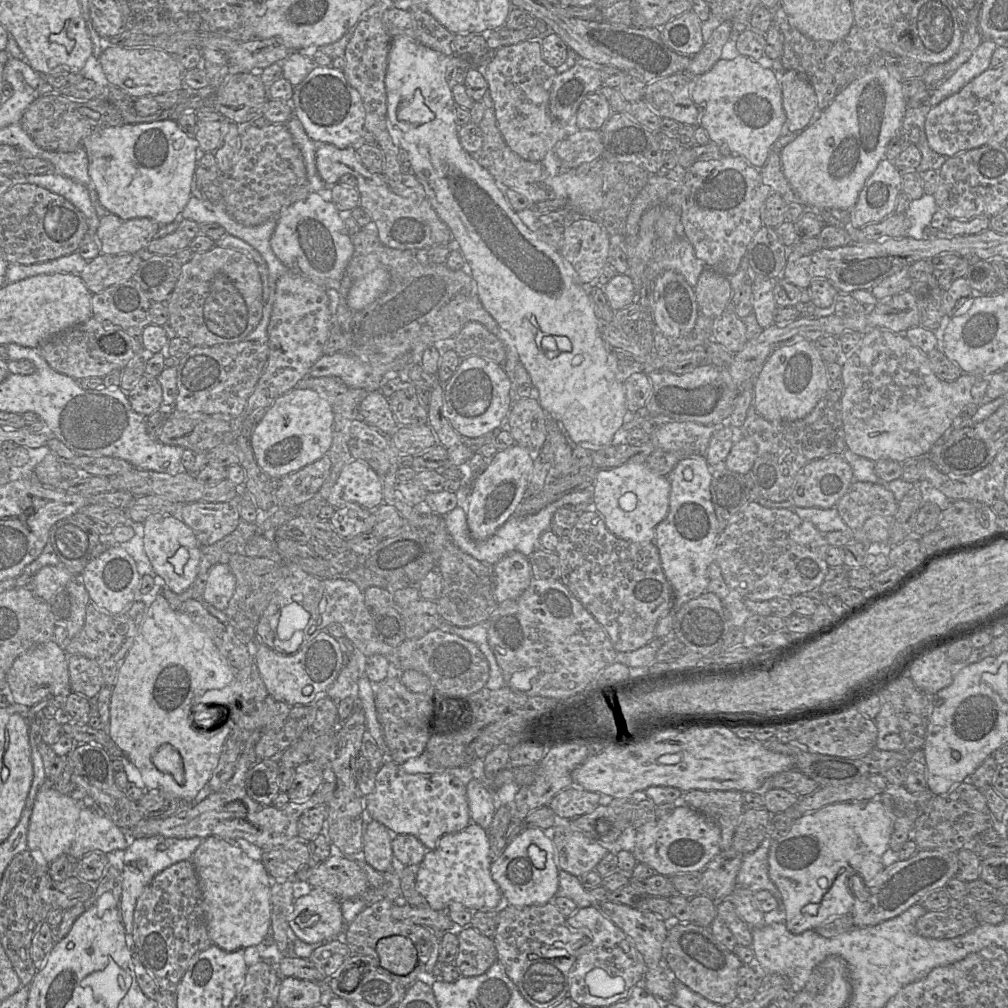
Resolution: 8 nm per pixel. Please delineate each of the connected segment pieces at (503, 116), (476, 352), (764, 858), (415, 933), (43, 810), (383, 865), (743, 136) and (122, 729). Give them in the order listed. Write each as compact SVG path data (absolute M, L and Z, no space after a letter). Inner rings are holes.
M532 39L500 47L493 54L492 59L483 67L483 74L493 100L500 133L508 147L519 157L530 162L541 162L544 155L567 136L565 128L549 112L550 90L558 70L545 62L540 42Z
M469 322L454 337L454 350L464 359L478 356L504 366L506 360L502 341L478 322Z
M766 836L757 849L744 856L736 877L736 886L753 892L767 890L778 901L782 900L781 894L768 873L768 852L772 841Z
M389 898L378 899L366 906L354 920L347 925L342 938L349 946L351 954L360 954L372 959L372 965L375 967L380 965L376 952L376 946L380 939L393 935L402 935L409 938L414 943L417 950L417 963L408 978L401 976L399 980L407 983L407 987L410 987L418 979L429 982L433 975L426 975L425 965L432 948L432 932L422 925L394 919L391 915L393 906L394 902Z
M46 781L38 791L34 802L28 828L27 846L27 851L38 863L49 865L59 856L69 856L73 860L78 860L92 851L101 851L105 854L115 850L125 851L128 844L125 831L116 826L108 817L79 806L68 794L62 794L53 784Z
M368 820L363 835L364 859L377 871L387 872L392 867L392 842L396 835L378 821Z
M743 55L731 60L721 58L704 74L691 77L690 93L700 113L699 126L706 129L710 141L719 146L721 155L739 155L753 166L761 168L767 160L771 146L779 138L786 120L781 85L774 71Z
M162 593L158 594L152 603L147 607L146 616L142 627L126 657L121 663L110 700L109 737L117 750L121 752L123 756L127 757L128 760L138 768L144 783L144 788L146 790L158 789L164 794L165 797L173 797L177 800L182 800L189 803L200 802L206 798L209 793L211 793L209 792L208 782L218 763L223 746L235 725L232 714L241 709L241 703L236 699L236 692L234 691L235 675L236 671L219 653L211 637L200 626L198 626L190 616L173 609ZM228 704L230 704L231 709L230 717L226 718L226 725L216 730L203 730L202 726L198 724L198 715L207 714L216 705Z

